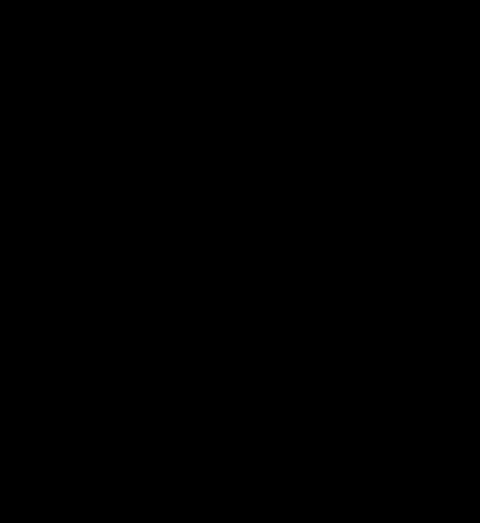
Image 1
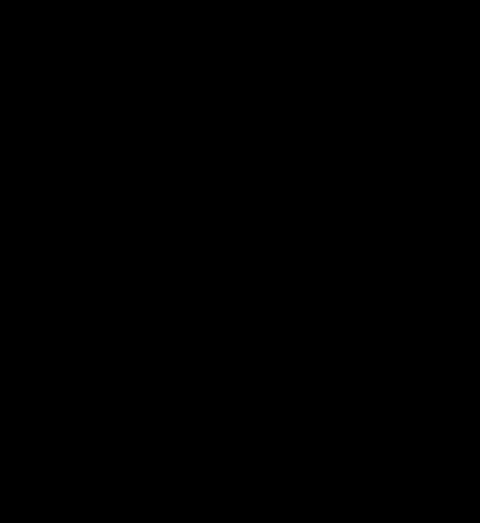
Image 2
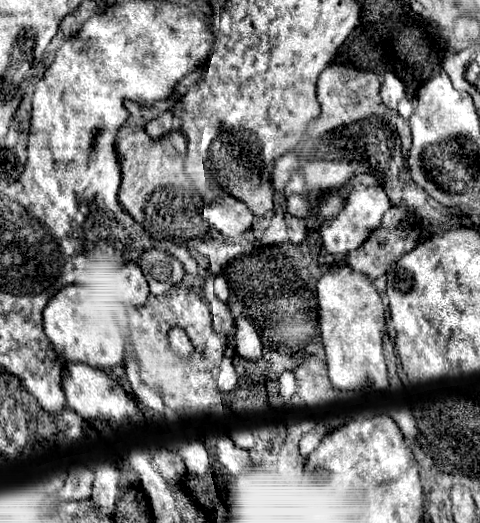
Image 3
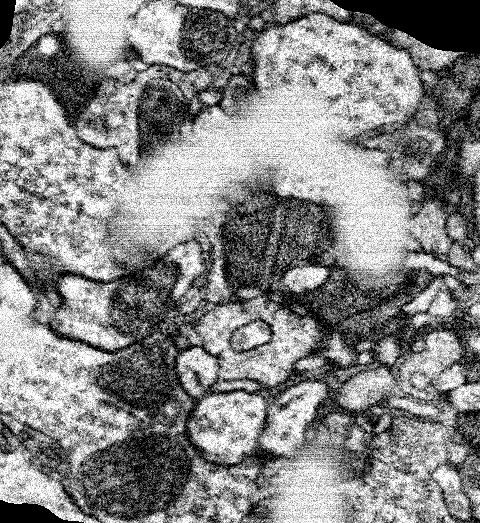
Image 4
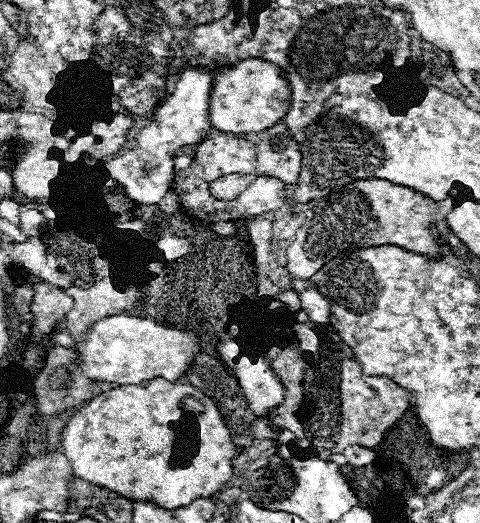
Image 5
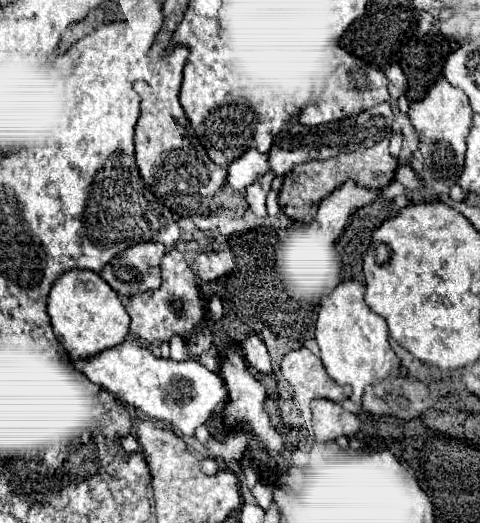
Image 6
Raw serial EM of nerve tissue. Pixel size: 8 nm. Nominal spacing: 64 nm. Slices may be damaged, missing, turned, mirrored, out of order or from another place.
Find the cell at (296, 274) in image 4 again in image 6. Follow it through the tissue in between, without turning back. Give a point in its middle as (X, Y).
(255, 351)

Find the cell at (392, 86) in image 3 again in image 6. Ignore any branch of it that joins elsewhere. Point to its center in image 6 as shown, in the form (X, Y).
(398, 81)

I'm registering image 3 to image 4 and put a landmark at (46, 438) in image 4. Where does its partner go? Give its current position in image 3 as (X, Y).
(22, 150)

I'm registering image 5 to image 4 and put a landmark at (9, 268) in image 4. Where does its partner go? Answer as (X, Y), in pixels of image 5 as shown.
(471, 254)

